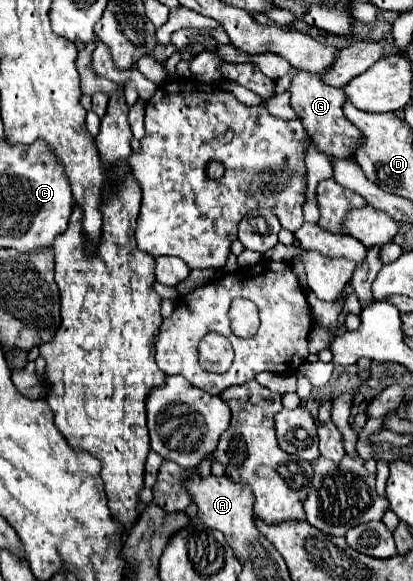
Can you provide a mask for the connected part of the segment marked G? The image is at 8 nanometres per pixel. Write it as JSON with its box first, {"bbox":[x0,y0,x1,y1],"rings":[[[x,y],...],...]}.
{"bbox":[291,72,363,158],"rings":[[[299,72],[293,78],[291,84],[291,108],[295,110],[297,118],[303,122],[305,132],[309,134],[311,142],[315,144],[315,148],[319,152],[323,152],[329,158],[353,158],[357,148],[359,148],[359,140],[363,138],[361,132],[345,118],[343,114],[343,104],[345,104],[345,94],[341,88],[333,88],[327,86],[321,80],[321,74],[309,74],[309,72]]]}

